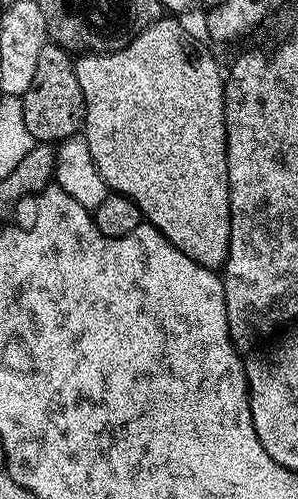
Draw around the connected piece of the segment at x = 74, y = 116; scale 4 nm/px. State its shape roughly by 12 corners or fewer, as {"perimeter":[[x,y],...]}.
{"perimeter":[[40,47],[21,97],[35,142],[61,143],[83,128],[75,58]]}

